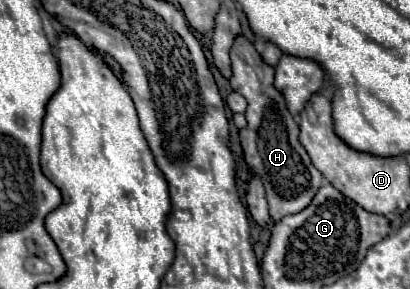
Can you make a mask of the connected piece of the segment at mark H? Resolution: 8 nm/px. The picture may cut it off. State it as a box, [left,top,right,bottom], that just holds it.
[231,36,323,222]

